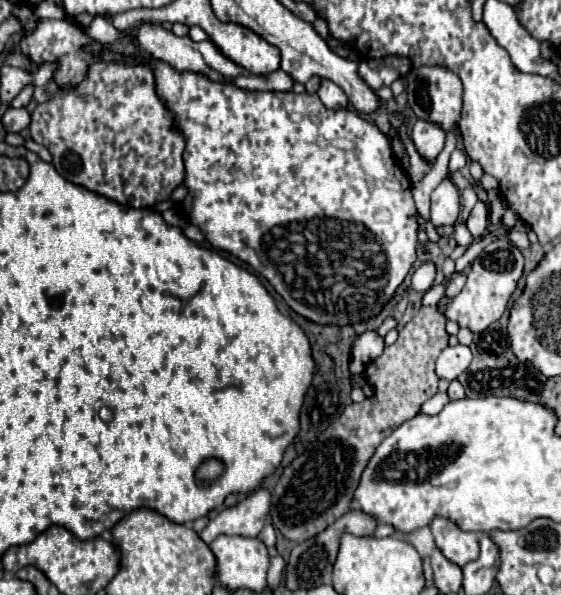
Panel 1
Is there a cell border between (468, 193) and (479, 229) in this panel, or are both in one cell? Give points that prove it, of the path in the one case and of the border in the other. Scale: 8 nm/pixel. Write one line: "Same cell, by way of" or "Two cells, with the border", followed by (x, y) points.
Two cells, with the border (466, 223), (467, 218), (469, 218), (469, 214), (471, 214), (471, 210), (473, 210), (473, 206), (475, 206), (475, 204), (481, 199)

